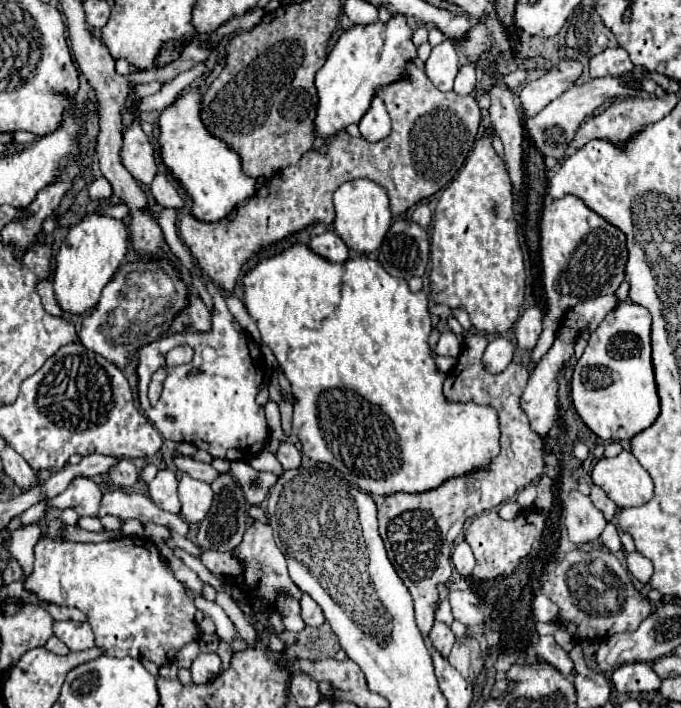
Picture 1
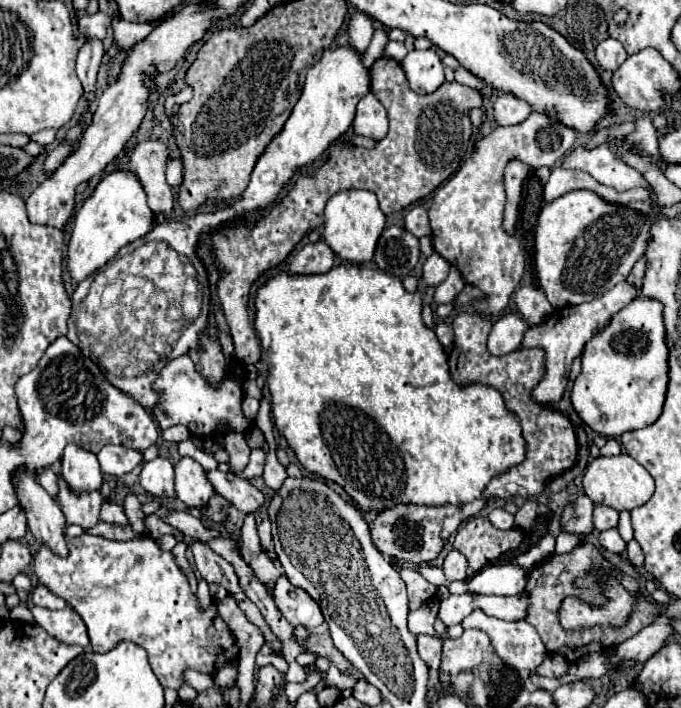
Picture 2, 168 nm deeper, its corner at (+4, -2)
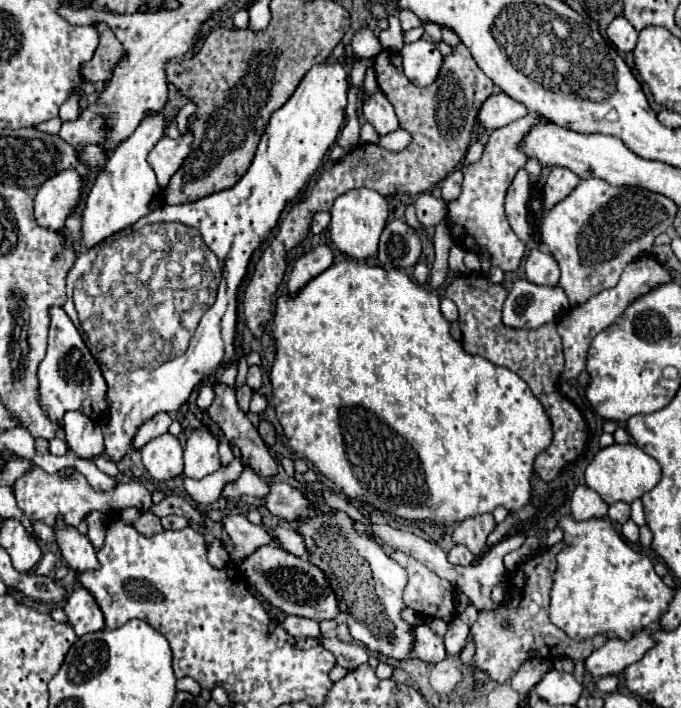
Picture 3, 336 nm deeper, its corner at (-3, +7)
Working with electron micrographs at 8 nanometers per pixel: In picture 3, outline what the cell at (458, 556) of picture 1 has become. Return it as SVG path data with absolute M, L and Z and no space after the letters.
M456 544L450 552L448 552L448 562L450 564L456 564L456 566L470 566L474 562L474 554L466 548L466 546L460 546Z

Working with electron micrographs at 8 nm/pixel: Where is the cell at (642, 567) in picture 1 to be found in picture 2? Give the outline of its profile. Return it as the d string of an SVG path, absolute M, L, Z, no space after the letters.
M631 539L627 543L627 555L629 555L629 561L635 565L635 567L641 567L643 565L643 553L641 553L641 547L635 539Z

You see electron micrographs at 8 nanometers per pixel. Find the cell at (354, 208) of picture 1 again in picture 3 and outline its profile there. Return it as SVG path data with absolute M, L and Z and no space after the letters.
M354 188L336 198L330 220L330 238L334 246L354 260L366 260L378 254L378 238L388 220L388 200L370 188Z

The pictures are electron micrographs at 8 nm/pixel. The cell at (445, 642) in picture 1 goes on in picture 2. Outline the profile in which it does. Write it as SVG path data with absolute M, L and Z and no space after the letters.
M417 635L417 649L419 657L425 661L425 665L433 671L439 671L441 663L441 647L443 641L439 637L429 637L429 635Z

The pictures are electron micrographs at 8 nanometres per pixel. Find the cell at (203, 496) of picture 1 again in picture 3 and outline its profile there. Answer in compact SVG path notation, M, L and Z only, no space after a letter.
M194 430L184 448L184 476L200 480L220 466L218 440L208 430Z

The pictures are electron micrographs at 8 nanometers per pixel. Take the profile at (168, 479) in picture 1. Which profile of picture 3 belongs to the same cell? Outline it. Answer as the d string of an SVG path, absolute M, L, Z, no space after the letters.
M162 434L142 448L142 464L158 482L168 482L182 474L182 446L176 436Z

